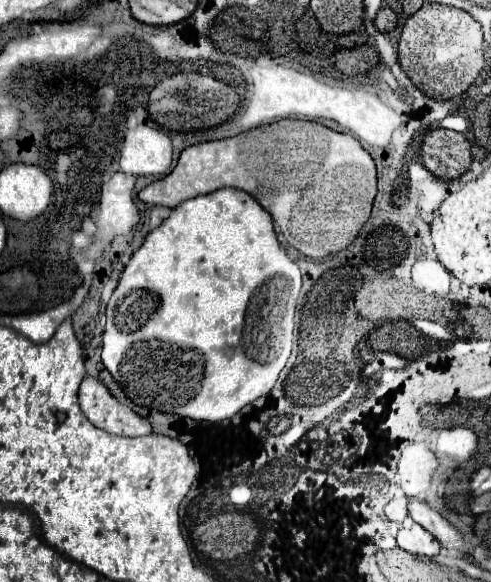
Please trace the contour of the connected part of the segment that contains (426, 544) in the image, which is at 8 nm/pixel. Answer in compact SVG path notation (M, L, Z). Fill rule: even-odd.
M413 523L411 527L405 527L397 533L397 545L401 549L405 549L407 553L413 553L419 557L435 557L441 547L439 541L417 523Z

